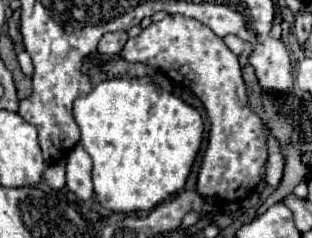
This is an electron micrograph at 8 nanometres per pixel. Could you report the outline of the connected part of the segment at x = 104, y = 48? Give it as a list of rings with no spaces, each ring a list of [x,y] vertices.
[[[106,33],[98,43],[98,51],[102,55],[118,55],[126,45],[126,41],[128,41],[128,33]]]

